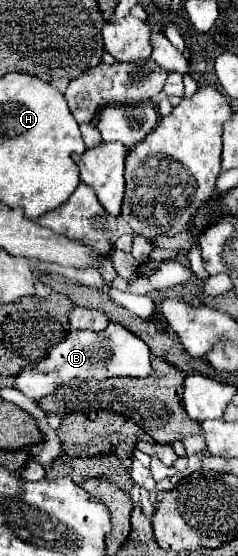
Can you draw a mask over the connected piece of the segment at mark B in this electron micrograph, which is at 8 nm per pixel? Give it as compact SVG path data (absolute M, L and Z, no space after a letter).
M108 323L98 335L94 331L70 331L58 345L50 349L44 361L22 369L16 377L16 389L30 399L40 399L58 385L68 385L72 379L106 379L106 377L146 377L150 375L150 349L134 333L118 323Z

